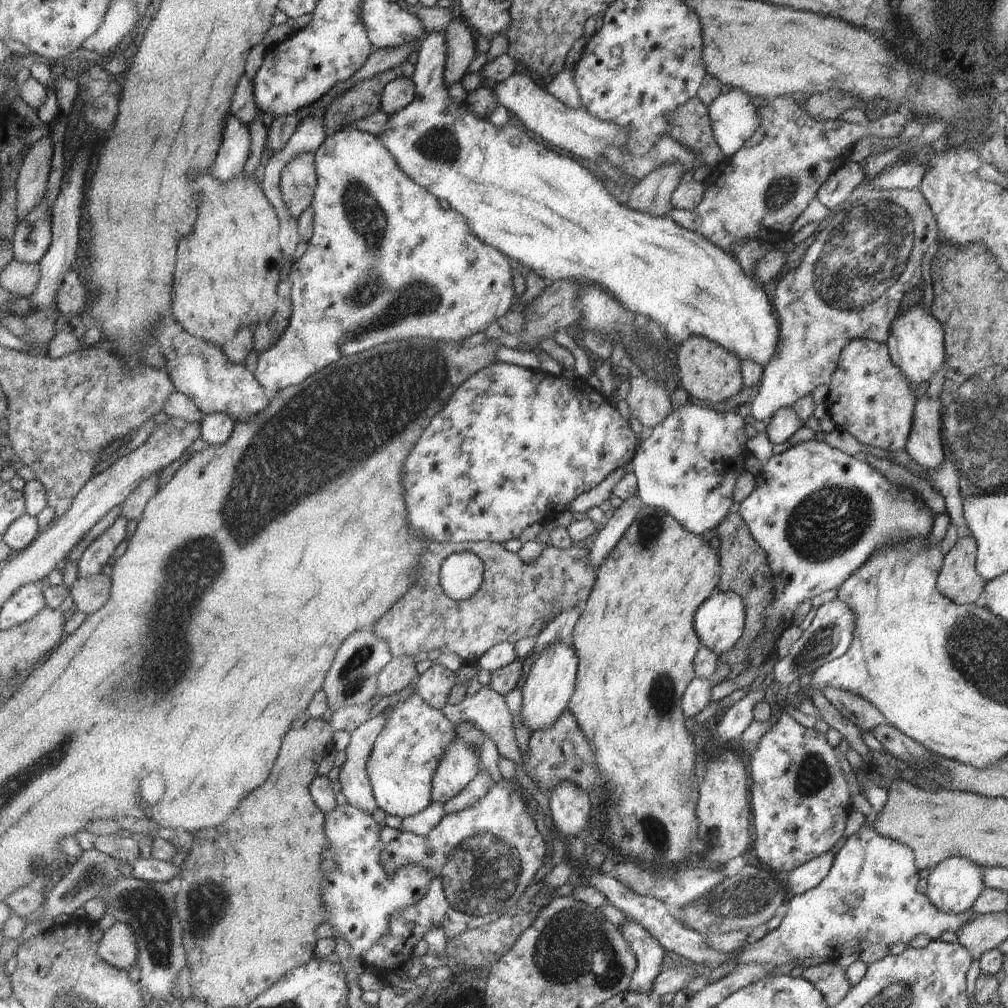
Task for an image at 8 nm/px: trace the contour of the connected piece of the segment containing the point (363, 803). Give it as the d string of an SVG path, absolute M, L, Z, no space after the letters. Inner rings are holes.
M390 705L350 734L350 744L345 749L346 761L340 770L339 781L348 804L367 810L371 814L380 807L374 796L370 775L367 774L367 764L369 764L379 734L387 726L389 710L391 710Z

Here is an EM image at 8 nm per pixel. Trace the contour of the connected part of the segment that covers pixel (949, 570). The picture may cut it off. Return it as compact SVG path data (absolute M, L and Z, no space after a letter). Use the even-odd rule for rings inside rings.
M968 536L958 537L955 545L944 555L936 579L939 594L954 604L974 603L984 592L985 582L975 571L975 540Z

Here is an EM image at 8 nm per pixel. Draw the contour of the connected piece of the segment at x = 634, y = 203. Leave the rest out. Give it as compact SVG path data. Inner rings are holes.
M679 162L659 166L631 189L625 206L651 215L668 216L674 210L673 192L680 186L679 182L686 172L685 166Z

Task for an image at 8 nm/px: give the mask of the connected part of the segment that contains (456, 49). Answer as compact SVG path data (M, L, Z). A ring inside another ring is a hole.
M458 13L449 24L445 36L448 54L444 82L448 88L462 82L467 75L467 68L478 56L478 51L469 28L465 26L464 19Z

